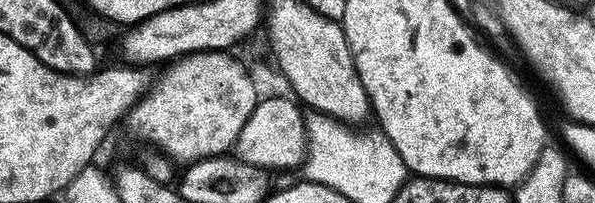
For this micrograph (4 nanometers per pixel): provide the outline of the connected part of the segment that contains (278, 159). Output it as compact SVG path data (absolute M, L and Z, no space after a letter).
M289 96L287 97L270 97L267 101L265 98L259 100L258 104L254 106L248 123L244 123L238 140L235 141L232 148L237 160L271 170L294 169L297 165L299 168L303 164L304 113L301 113L303 110Z

